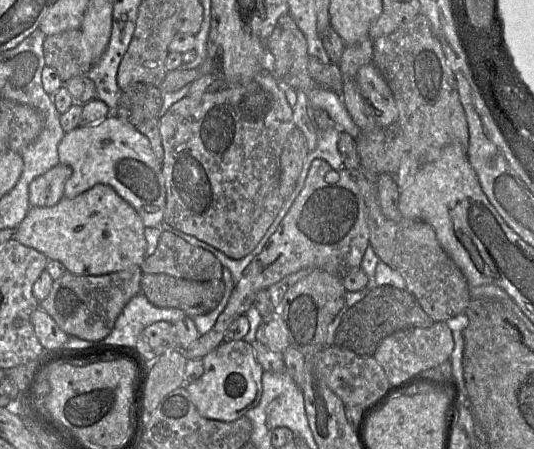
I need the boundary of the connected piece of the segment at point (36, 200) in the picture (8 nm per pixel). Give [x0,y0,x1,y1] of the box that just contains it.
[29,163,72,207]

